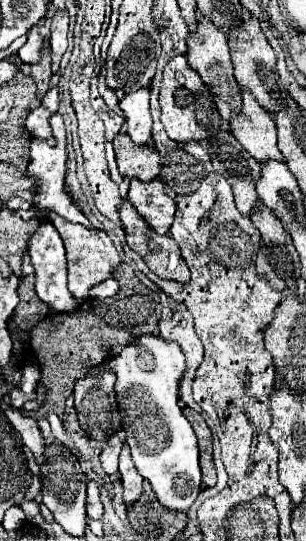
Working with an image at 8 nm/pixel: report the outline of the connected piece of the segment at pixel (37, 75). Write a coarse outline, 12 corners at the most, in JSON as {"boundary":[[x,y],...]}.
{"boundary":[[45,45],[41,59],[31,63],[31,77],[41,99],[51,79],[51,47]]}

